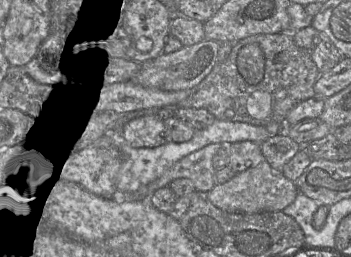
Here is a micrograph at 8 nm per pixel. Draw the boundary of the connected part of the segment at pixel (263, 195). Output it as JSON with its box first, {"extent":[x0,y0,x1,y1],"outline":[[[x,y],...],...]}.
{"extent":[208,160,298,214],"outline":[[[263,160],[259,165],[237,173],[226,183],[216,184],[208,192],[208,198],[214,206],[222,211],[252,214],[267,211],[283,211],[284,208],[294,202],[298,192],[294,182],[287,179],[282,172],[275,172]]]}

